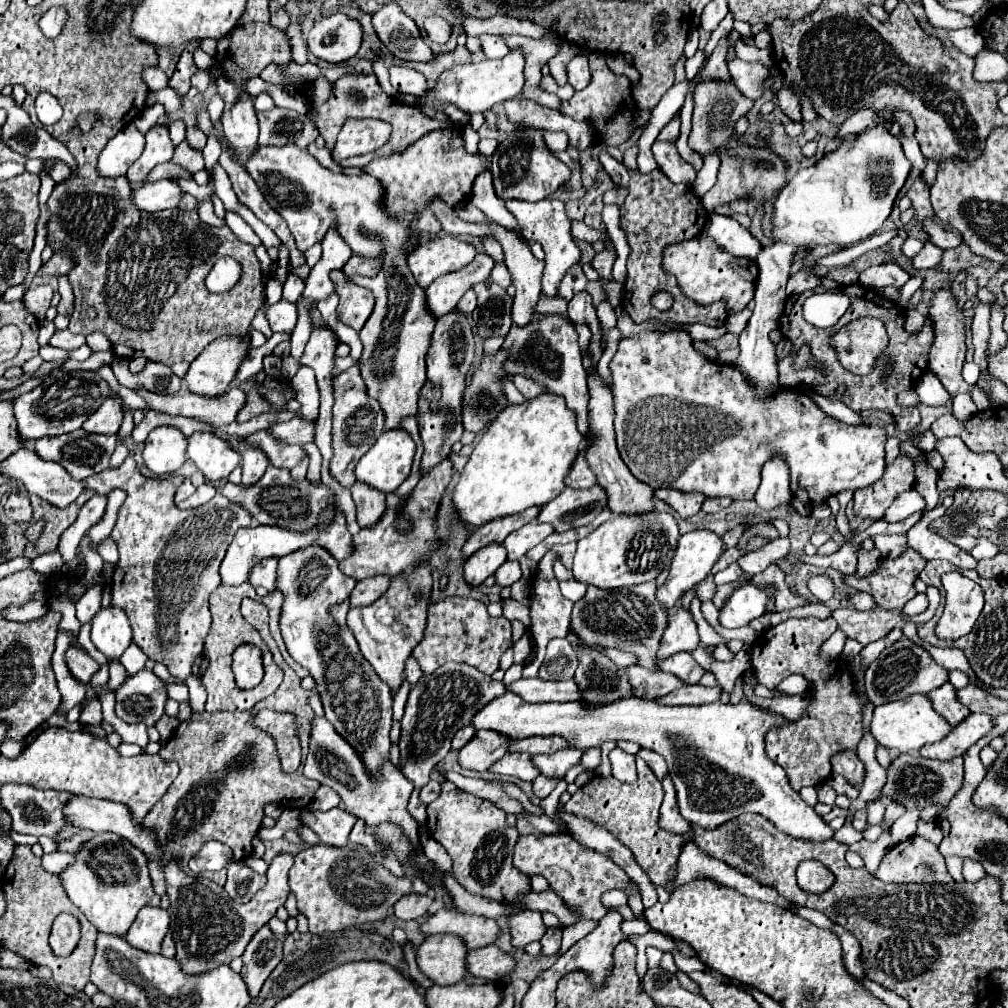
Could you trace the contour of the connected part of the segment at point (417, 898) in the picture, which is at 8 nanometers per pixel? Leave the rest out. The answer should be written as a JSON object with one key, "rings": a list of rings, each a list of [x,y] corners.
{"rings":[[[404,895],[396,905],[394,905],[394,915],[402,921],[410,921],[410,919],[418,919],[422,915],[426,915],[428,907],[430,907],[432,899],[426,895]]]}

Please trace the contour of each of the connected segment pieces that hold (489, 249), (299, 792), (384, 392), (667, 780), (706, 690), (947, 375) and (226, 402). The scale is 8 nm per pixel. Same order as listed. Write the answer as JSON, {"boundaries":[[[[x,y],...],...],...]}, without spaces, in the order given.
{"boundaries":[[[[481,238],[483,247],[488,255],[497,263],[504,263],[504,253],[501,245],[493,238]]],[[[274,649],[274,655],[284,669],[284,681],[270,697],[258,701],[250,711],[192,715],[190,721],[180,723],[168,743],[160,749],[162,759],[172,759],[180,765],[180,773],[144,821],[148,827],[158,831],[158,839],[166,847],[166,855],[180,855],[184,867],[188,865],[188,859],[194,857],[210,839],[230,845],[234,859],[248,857],[252,853],[250,841],[262,823],[264,807],[268,803],[276,801],[280,807],[304,809],[310,805],[316,789],[320,787],[316,781],[304,777],[302,767],[296,773],[284,773],[276,753],[276,741],[254,725],[260,709],[272,709],[292,711],[302,727],[308,731],[312,727],[314,711],[308,705],[308,697],[318,691],[302,689],[302,679],[280,661],[278,649]]],[[[258,147],[258,155],[246,163],[246,171],[254,177],[254,181],[260,185],[262,195],[266,201],[284,217],[288,223],[288,229],[292,237],[296,239],[296,245],[300,251],[308,251],[318,243],[318,239],[324,239],[326,231],[330,225],[338,225],[340,237],[348,243],[352,253],[374,259],[378,257],[382,261],[382,269],[376,277],[352,277],[354,283],[368,287],[374,293],[376,305],[372,315],[368,317],[366,325],[360,331],[360,339],[364,345],[364,353],[360,357],[360,373],[362,379],[368,387],[368,395],[376,397],[386,413],[386,427],[384,429],[394,429],[400,427],[400,419],[406,415],[416,415],[418,411],[418,391],[422,389],[422,383],[426,383],[426,353],[430,347],[430,337],[434,333],[436,319],[430,315],[428,303],[426,303],[426,291],[414,281],[414,275],[408,267],[408,257],[410,249],[408,245],[418,245],[420,241],[420,231],[412,227],[412,221],[418,219],[418,213],[402,213],[402,215],[392,215],[386,205],[384,205],[384,195],[386,189],[378,179],[372,175],[362,175],[362,177],[348,177],[348,175],[336,175],[322,167],[308,151],[302,151],[298,147]]],[[[670,773],[664,777],[662,785],[664,785],[666,795],[664,795],[664,803],[660,807],[659,825],[671,833],[685,835],[690,823],[680,815],[678,797],[676,797],[676,789],[674,789]]],[[[682,685],[680,689],[656,697],[656,703],[662,705],[702,705],[702,703],[712,703],[718,701],[722,695],[722,687],[714,685],[714,687],[704,687],[704,685]]],[[[940,289],[936,293],[936,297],[932,301],[932,309],[930,309],[930,319],[934,319],[934,343],[932,343],[932,349],[929,352],[928,367],[942,377],[942,383],[948,389],[948,393],[958,395],[969,391],[978,410],[986,411],[988,407],[991,407],[991,404],[984,393],[978,388],[970,390],[966,381],[962,381],[962,365],[964,365],[964,353],[966,353],[964,317],[958,313],[956,299],[950,293],[950,289]]],[[[138,387],[134,391],[144,401],[148,401],[148,405],[154,411],[162,411],[168,415],[182,415],[190,419],[202,419],[212,427],[230,425],[246,401],[244,391],[238,387],[232,387],[226,395],[218,395],[218,397],[196,395],[196,393],[190,393],[188,389],[176,395],[156,395],[144,387]]]]}

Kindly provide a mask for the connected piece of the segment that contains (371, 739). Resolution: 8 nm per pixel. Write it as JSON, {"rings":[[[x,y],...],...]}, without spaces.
{"rings":[[[310,545],[280,557],[278,589],[284,593],[280,631],[288,653],[316,679],[326,719],[362,755],[368,771],[376,773],[380,763],[390,757],[388,731],[394,693],[362,657],[352,631],[340,629],[330,617],[330,607],[344,601],[354,585],[356,579],[342,575],[338,561],[324,547]]]}

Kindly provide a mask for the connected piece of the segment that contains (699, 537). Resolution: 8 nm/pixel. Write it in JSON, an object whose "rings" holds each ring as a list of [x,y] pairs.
{"rings":[[[698,529],[698,531],[690,531],[690,533],[684,533],[680,539],[678,539],[678,549],[676,549],[676,555],[674,555],[674,561],[670,565],[670,575],[668,575],[668,581],[658,587],[658,599],[662,599],[662,603],[666,603],[666,609],[672,613],[674,611],[674,603],[676,599],[690,587],[698,585],[702,579],[706,579],[706,575],[712,571],[714,563],[722,557],[722,553],[726,551],[726,543],[722,541],[722,537],[714,531],[708,531],[708,529]]]}

